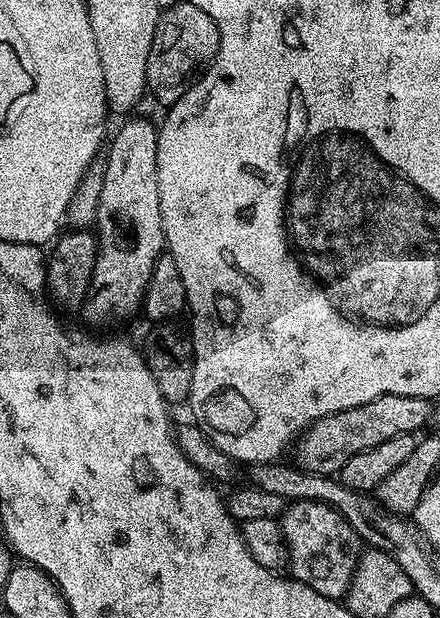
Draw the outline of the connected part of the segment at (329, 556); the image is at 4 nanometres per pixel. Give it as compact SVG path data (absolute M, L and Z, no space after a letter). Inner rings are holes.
M295 500L279 517L285 539L287 568L292 579L303 582L311 590L332 600L341 600L351 586L357 559L363 551L357 531L346 522L336 508L310 500Z

